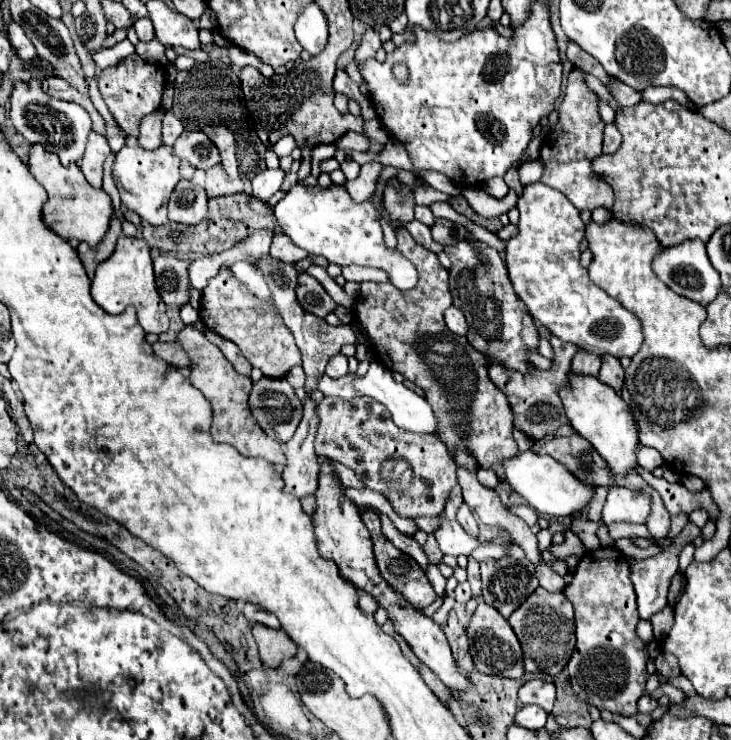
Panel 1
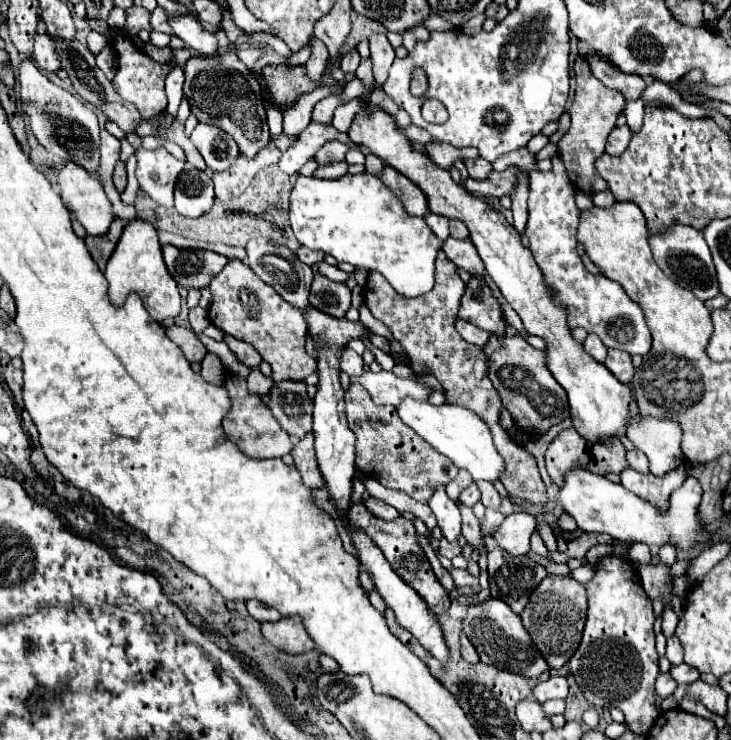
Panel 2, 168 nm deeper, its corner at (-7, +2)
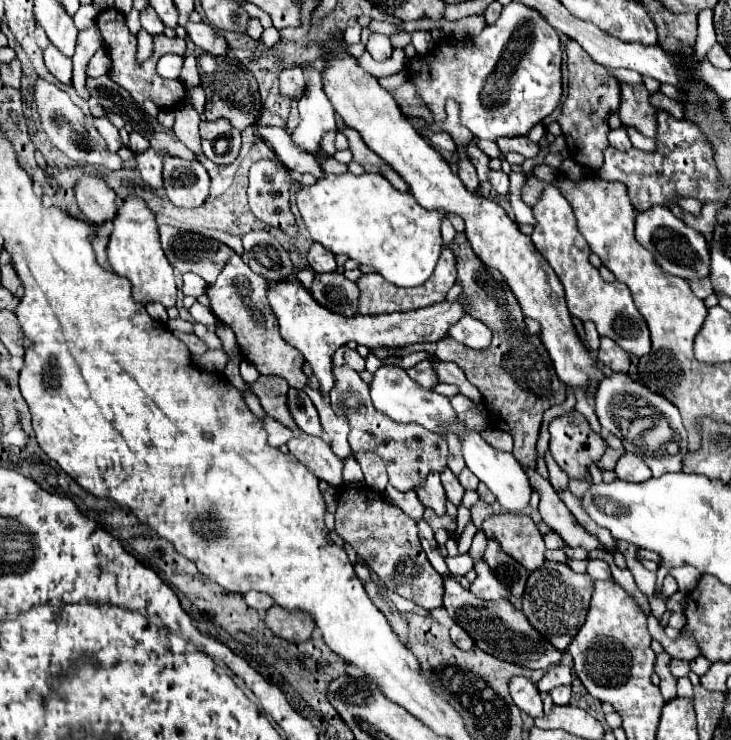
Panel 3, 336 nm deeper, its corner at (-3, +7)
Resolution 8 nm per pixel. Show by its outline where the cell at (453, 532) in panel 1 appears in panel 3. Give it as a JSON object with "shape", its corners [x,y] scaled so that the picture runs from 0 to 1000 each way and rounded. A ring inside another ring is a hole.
{"shape":[[[588,639],[588,645],[583,645],[577,655],[572,655],[569,666],[580,685],[594,688],[599,696],[610,693],[610,666],[602,653],[602,639]]]}

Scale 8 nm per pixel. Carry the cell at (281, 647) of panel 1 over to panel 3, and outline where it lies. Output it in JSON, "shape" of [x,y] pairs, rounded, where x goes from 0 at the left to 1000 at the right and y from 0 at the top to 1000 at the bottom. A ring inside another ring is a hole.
{"shape":[[[372,818],[364,826],[361,842],[375,858],[380,858],[397,869],[421,866],[430,853],[430,839],[424,836],[424,831],[408,828],[408,826],[389,826],[380,818]]]}

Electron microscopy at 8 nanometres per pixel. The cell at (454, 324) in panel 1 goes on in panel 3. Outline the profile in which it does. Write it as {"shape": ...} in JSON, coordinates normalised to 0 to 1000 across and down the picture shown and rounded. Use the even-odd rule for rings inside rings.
{"shape":[[[637,426],[624,439],[618,439],[613,453],[618,458],[624,458],[627,464],[646,469],[646,472],[665,472],[673,458],[670,445],[659,434],[648,431],[646,426]]]}

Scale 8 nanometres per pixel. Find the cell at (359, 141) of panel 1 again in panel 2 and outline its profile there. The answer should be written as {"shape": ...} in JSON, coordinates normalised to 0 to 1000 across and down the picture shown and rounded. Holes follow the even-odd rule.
{"shape":[[[503,135],[495,138],[495,146],[484,157],[476,184],[487,195],[501,197],[509,208],[523,214],[547,235],[561,241],[569,251],[575,251],[575,257],[583,262],[588,286],[610,295],[627,295],[640,305],[643,324],[654,335],[654,343],[668,370],[673,373],[689,403],[698,408],[698,414],[714,430],[717,446],[722,451],[739,454],[747,462],[747,492],[755,508],[777,532],[780,565],[788,584],[810,597],[818,597],[818,592],[824,589],[840,589],[854,581],[862,565],[862,522],[845,516],[826,492],[813,489],[813,484],[802,478],[799,468],[785,459],[782,446],[774,441],[774,419],[769,419],[769,414],[758,408],[752,389],[741,381],[741,365],[736,365],[736,357],[731,354],[725,338],[714,330],[714,319],[689,295],[689,289],[679,286],[670,276],[665,276],[665,270],[646,265],[635,251],[618,243],[613,230],[596,224],[583,208],[566,203],[564,192],[550,181],[539,159],[534,159],[534,154],[525,154],[525,149],[506,149]]]}

